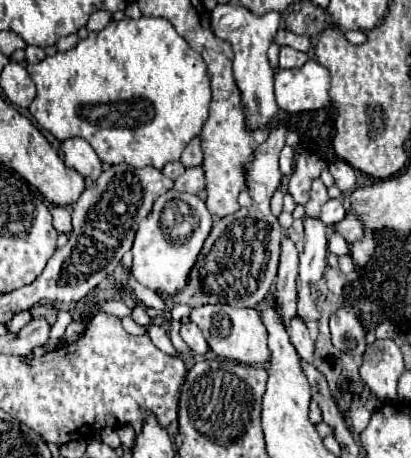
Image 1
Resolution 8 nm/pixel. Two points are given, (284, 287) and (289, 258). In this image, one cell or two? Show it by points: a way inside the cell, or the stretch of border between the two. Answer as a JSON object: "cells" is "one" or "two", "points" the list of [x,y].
{"cells":"one","points":[[289,285]]}

